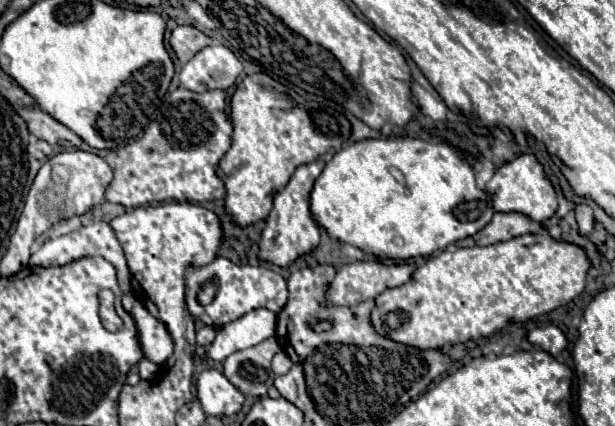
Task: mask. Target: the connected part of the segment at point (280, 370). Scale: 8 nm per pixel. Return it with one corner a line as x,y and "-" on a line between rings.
278,351
278,353
274,355
274,359
272,359
272,371
274,371
276,375
284,375
284,373
290,371
290,367
292,367
290,357
288,357
284,351

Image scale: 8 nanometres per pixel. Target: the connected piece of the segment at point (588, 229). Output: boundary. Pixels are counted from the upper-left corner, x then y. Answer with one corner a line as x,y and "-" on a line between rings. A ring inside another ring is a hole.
576,205
576,221
578,221
578,231
580,235
588,237
594,229
594,215
588,205

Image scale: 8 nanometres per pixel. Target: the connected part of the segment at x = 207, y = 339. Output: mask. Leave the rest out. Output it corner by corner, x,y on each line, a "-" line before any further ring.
200,327
198,333
196,333
196,341
198,341
198,345
208,347
214,341
214,335
216,335
214,327

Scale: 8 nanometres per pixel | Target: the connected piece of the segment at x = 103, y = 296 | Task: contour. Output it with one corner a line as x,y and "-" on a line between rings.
108,289
100,291
98,299
100,299
100,319
102,319
102,325
108,331
120,331
120,327
124,323
118,317
118,313
114,311
114,295
112,295
112,291
108,291

